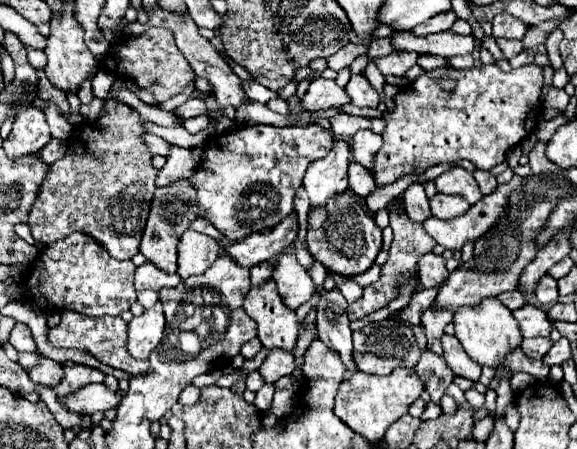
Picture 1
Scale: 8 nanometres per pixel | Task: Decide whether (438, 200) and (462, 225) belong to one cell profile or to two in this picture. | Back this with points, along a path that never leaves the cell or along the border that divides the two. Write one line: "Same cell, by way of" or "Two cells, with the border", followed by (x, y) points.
Two cells, with the border (432, 215), (442, 219), (456, 218), (457, 216), (462, 216), (472, 205)

